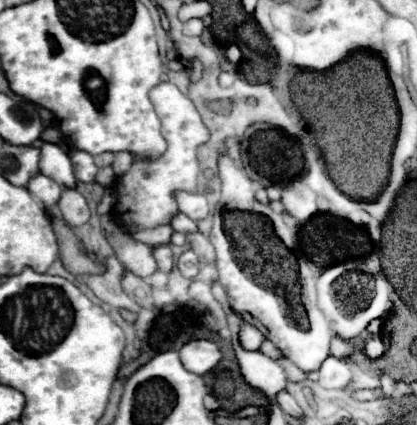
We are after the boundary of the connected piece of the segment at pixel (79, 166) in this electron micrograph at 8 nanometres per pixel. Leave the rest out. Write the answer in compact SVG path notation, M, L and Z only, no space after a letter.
M72 151L70 161L72 161L72 167L74 167L76 181L80 181L80 183L94 183L96 181L98 167L96 167L92 155L88 155L84 151Z

